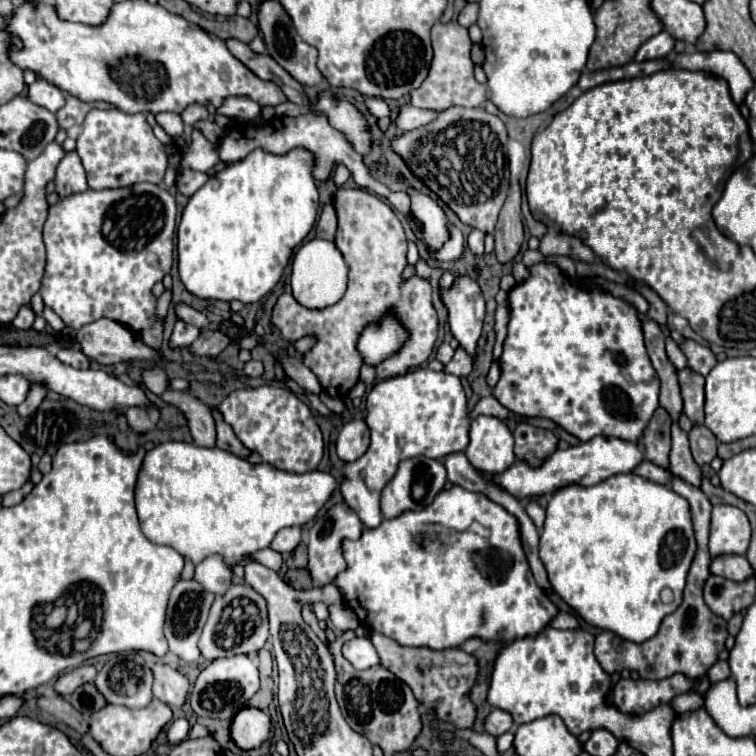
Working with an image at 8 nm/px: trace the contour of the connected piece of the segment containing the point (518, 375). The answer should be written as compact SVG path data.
M537 263L537 265L529 267L529 271L531 271L531 277L527 277L523 283L519 283L509 293L511 321L509 321L509 333L507 333L507 339L503 345L503 355L501 355L501 379L493 389L495 399L513 413L527 415L527 417L551 419L553 423L563 427L567 433L575 435L579 441L589 441L591 437L601 435L601 437L617 437L621 441L629 441L629 443L639 445L643 431L645 431L649 419L653 417L653 411L659 407L659 379L655 377L655 369L647 357L647 349L643 343L643 331L641 331L641 319L637 317L637 309L631 303L617 299L601 289L587 291L579 285L573 285L555 265Z

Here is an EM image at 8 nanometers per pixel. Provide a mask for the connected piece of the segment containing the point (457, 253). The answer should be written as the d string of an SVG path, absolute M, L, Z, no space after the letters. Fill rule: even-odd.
M449 223L449 239L443 243L441 249L437 251L431 251L431 255L437 259L437 261L455 261L461 257L463 253L463 247L465 247L465 239L461 235L461 231Z

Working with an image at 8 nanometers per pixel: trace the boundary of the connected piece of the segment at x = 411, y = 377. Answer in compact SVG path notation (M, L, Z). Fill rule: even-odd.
M419 367L405 375L385 379L371 389L367 395L365 423L371 429L371 445L363 457L341 469L343 481L339 489L363 525L373 529L383 521L379 509L381 491L397 473L399 461L419 455L441 459L447 453L465 451L471 421L467 417L467 397L459 377Z

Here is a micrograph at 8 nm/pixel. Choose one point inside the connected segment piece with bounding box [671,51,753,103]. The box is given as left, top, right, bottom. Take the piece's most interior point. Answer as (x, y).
(720, 63)

